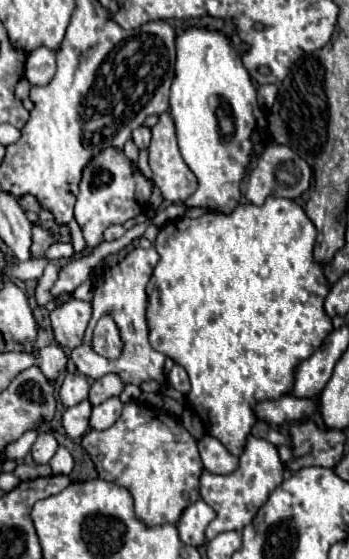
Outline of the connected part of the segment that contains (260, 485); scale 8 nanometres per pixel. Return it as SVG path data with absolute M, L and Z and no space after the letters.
M248 436L246 448L240 456L240 466L236 472L232 472L228 476L220 476L220 474L212 474L212 472L204 470L202 478L200 478L200 496L208 506L212 506L216 510L216 518L206 528L206 542L222 532L242 530L244 526L248 526L252 522L254 514L258 512L258 508L266 502L268 494L276 486L280 486L282 480L284 480L284 464L280 462L276 446L270 444L268 440L256 438L256 436Z

